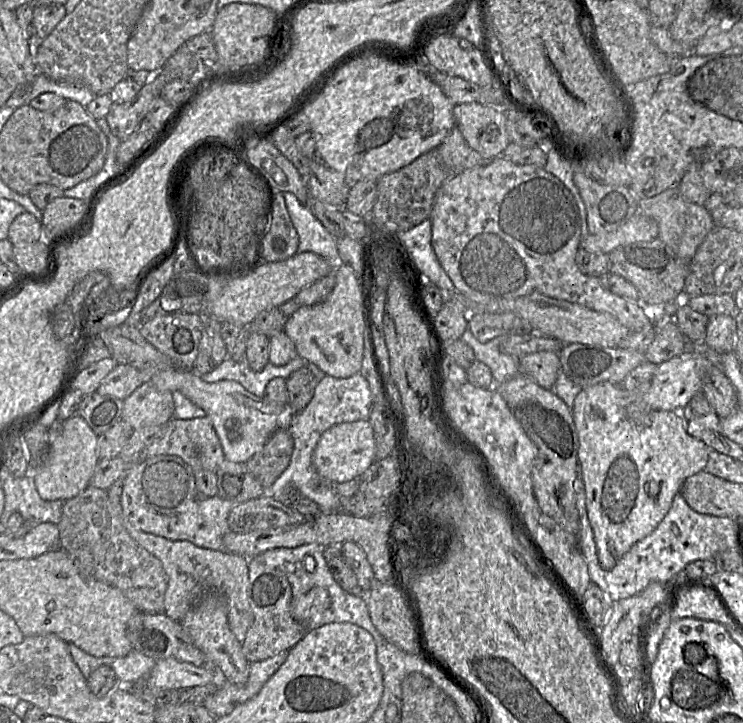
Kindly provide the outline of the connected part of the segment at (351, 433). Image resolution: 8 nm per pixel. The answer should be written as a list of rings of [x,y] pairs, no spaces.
[[[369,419],[340,423],[329,428],[321,435],[312,457],[317,474],[333,482],[359,478],[375,460],[376,443]]]

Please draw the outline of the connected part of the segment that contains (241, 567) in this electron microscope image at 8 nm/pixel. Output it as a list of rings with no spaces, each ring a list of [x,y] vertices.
[[[124,517],[122,523],[131,538],[162,563],[168,578],[164,598],[163,613],[169,618],[181,622],[197,601],[206,593],[214,591],[221,594],[228,606],[228,622],[237,640],[244,641],[254,617],[249,606],[248,560],[225,550],[201,548],[185,540],[168,540],[145,533],[134,528]]]

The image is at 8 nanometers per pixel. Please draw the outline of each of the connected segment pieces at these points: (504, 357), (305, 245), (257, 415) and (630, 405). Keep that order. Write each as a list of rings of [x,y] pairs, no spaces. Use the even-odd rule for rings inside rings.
[[[467,328],[461,336],[461,340],[471,347],[476,360],[484,363],[490,369],[495,384],[501,384],[520,374],[519,358],[500,351],[503,336],[495,337],[488,342],[480,342]]]
[[[291,192],[283,193],[285,204],[291,218],[292,224],[298,234],[299,244],[297,253],[313,252],[326,259],[332,266],[332,272],[340,264],[338,258],[336,237],[331,234],[324,225],[312,214],[312,212],[304,206],[298,198]]]
[[[161,368],[154,371],[149,380],[160,390],[181,392],[203,409],[221,442],[225,458],[231,462],[248,461],[263,447],[274,431],[288,429],[296,415],[289,403],[277,403],[259,398],[235,381],[205,382],[192,369]]]
[[[602,382],[582,388],[575,397],[573,407],[571,408],[579,439],[578,461],[585,489],[587,514],[593,529],[599,562],[601,566],[607,570],[612,569],[634,544],[647,537],[657,528],[671,508],[673,499],[675,495],[680,492],[684,481],[689,476],[704,469],[708,461],[709,451],[712,449],[703,441],[688,434],[685,420],[680,411],[652,410],[645,408],[637,401],[639,394],[640,393],[628,393],[621,385]]]

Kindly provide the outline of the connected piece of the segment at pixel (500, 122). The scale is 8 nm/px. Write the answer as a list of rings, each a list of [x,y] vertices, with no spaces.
[[[478,102],[456,104],[454,119],[466,142],[484,159],[503,154],[509,145],[505,116],[500,108]]]

